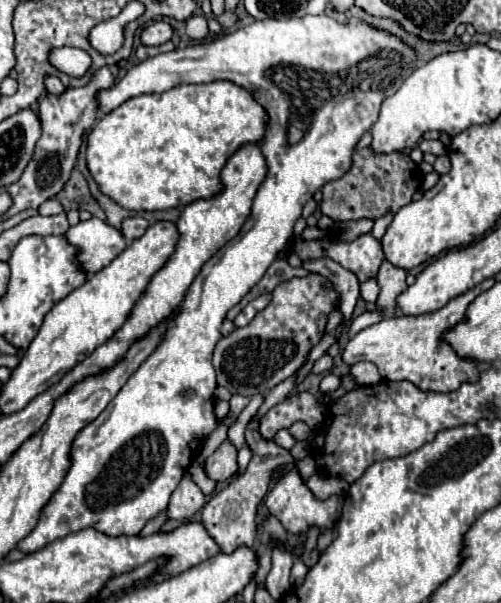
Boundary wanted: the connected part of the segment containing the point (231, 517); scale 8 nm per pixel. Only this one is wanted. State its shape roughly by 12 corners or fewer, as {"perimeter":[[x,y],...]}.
{"perimeter":[[244,435],[250,465],[202,509],[202,525],[224,553],[256,541],[256,507],[290,451]]}

